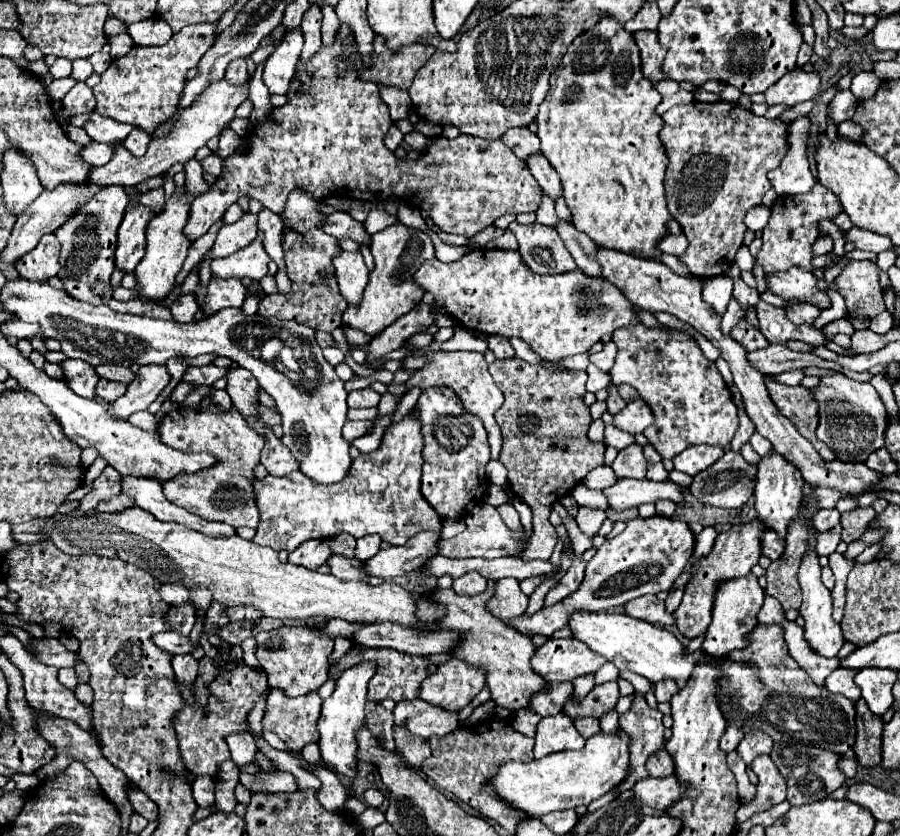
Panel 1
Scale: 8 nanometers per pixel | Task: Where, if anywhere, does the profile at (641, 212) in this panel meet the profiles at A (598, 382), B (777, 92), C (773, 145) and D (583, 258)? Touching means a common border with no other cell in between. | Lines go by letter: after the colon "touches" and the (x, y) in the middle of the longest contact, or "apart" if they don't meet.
A: apart
B: apart
C: touches (666, 168)
D: touches (585, 233)

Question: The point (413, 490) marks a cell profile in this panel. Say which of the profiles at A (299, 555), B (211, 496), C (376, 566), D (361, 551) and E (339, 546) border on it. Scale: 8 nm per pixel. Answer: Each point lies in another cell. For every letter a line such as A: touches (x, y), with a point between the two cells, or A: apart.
A: touches (306, 542)
B: touches (254, 501)
C: touches (413, 535)
D: touches (371, 533)
E: touches (341, 533)

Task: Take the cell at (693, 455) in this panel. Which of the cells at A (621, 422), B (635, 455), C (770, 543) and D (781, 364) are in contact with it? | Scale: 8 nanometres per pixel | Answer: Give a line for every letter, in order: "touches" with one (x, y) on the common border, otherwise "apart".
A: apart
B: apart
C: apart
D: apart

